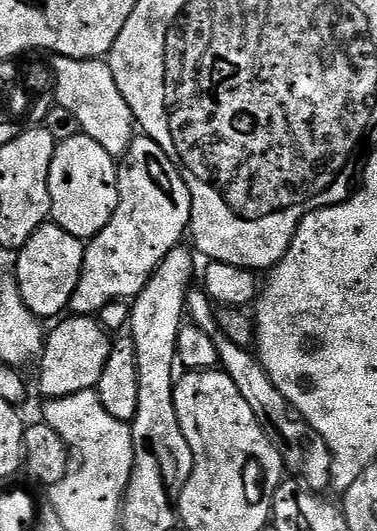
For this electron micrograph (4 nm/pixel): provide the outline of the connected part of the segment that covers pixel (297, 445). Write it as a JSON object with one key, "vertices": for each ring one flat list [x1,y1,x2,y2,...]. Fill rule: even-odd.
{"vertices":[[206,290,188,291,186,314,190,322,197,325,197,329,205,329,205,333,213,335,213,345,217,345,219,354,219,367,231,378,233,385,237,385,241,397,249,401,249,409,253,409,253,417,257,417,261,429,265,429,265,437,269,437,277,453,281,453,284,468,290,474,292,471,295,474,292,476,309,490,316,493,326,492,326,487,330,488,333,483,333,460,329,445,325,445,325,437,321,437,321,433,317,433,317,429,313,429,313,425,304,421,299,412,291,408,289,401,281,397,281,389,273,385,267,370,247,347,229,341,227,335,220,333,219,317,213,306,213,300]]}

